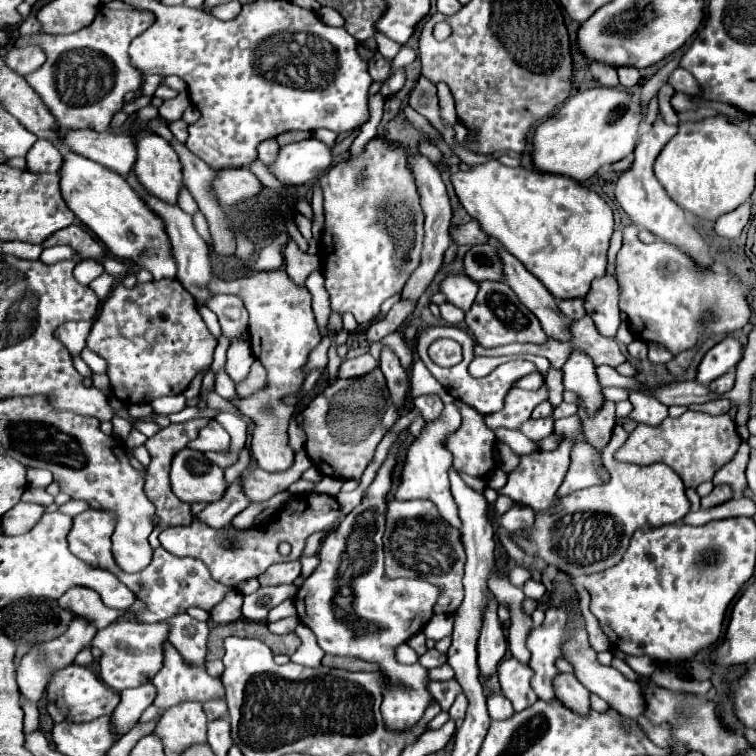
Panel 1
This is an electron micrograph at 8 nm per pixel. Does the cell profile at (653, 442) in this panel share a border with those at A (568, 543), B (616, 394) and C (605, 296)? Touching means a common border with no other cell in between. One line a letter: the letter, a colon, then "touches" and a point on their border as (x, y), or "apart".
A: touches (649, 465)
B: apart
C: apart

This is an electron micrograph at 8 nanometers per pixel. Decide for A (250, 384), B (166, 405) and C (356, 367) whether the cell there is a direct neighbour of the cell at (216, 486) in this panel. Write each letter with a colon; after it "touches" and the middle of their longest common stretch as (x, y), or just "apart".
A: apart
B: apart
C: apart

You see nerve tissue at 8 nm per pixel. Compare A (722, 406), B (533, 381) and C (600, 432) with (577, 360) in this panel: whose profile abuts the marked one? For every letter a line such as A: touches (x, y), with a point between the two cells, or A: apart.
A: apart
B: apart
C: touches (582, 402)

